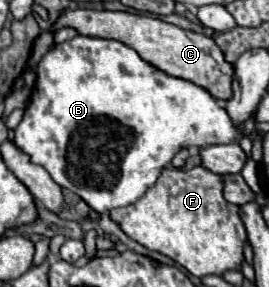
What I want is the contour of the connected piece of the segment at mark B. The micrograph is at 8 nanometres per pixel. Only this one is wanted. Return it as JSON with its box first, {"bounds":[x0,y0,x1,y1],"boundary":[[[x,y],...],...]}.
{"bounds":[16,35,244,213],"boundary":[[[76,35],[74,39],[70,41],[64,41],[64,43],[58,43],[54,45],[44,57],[42,61],[38,63],[36,67],[36,85],[34,85],[34,91],[32,91],[32,97],[30,97],[30,103],[28,107],[24,109],[24,117],[20,121],[20,125],[16,127],[16,145],[22,153],[26,153],[30,157],[32,163],[44,167],[50,177],[64,189],[80,195],[90,209],[98,211],[98,213],[108,213],[110,209],[114,207],[124,207],[124,205],[132,205],[136,203],[150,185],[156,183],[156,179],[160,177],[162,169],[170,165],[172,157],[180,151],[180,149],[190,149],[190,147],[196,147],[196,149],[206,149],[210,145],[224,145],[224,143],[234,143],[238,139],[244,137],[244,129],[240,125],[236,125],[230,117],[228,117],[228,111],[220,105],[220,101],[216,97],[212,97],[204,87],[192,83],[192,81],[186,81],[186,79],[180,79],[180,77],[172,77],[164,71],[160,71],[158,67],[154,67],[152,63],[144,61],[132,47],[120,43],[120,41],[110,41],[110,39],[96,39],[96,37],[86,37],[86,35]]]}

